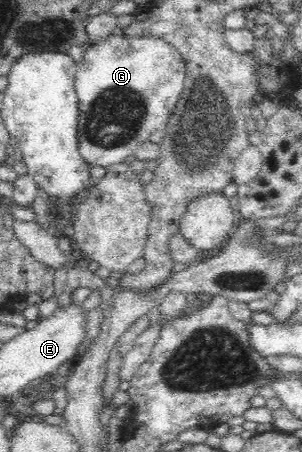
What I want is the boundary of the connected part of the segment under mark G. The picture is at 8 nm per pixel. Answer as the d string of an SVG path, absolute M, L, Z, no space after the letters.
M124 34L117 36L109 35L91 45L86 50L83 60L76 65L77 68L74 81L75 91L77 91L77 97L79 97L79 150L81 156L93 167L103 166L103 168L107 169L114 164L129 162L133 158L133 154L137 150L137 147L149 141L154 132L165 132L168 120L176 109L177 103L180 102L180 98L183 96L183 90L185 90L186 68L181 55L177 53L177 49L157 37L126 37Z

